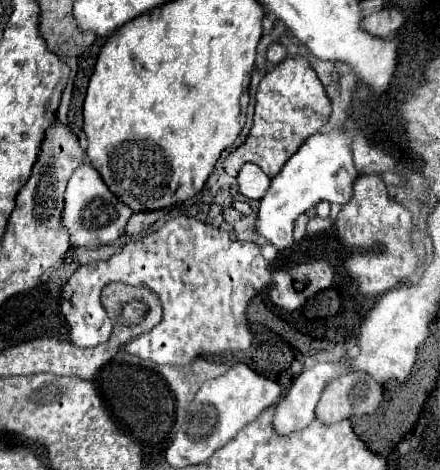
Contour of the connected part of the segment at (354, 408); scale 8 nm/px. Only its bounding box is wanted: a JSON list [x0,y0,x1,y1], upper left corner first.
[317,372,381,424]

